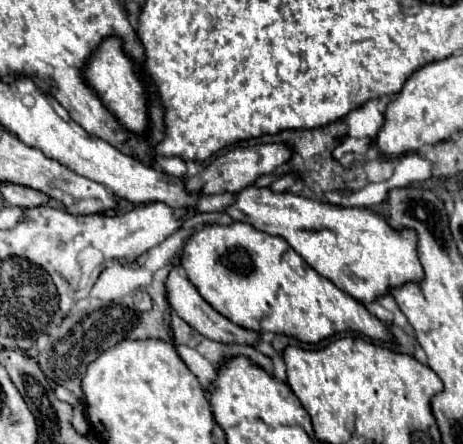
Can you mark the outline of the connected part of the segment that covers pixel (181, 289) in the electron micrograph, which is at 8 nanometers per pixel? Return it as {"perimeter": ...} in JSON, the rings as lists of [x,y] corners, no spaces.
{"perimeter":[[[172,270],[172,274],[168,276],[170,280],[166,282],[168,286],[168,302],[170,306],[176,310],[176,314],[180,314],[180,318],[184,318],[194,330],[198,330],[202,336],[216,340],[216,342],[224,342],[224,344],[248,344],[248,346],[256,346],[256,342],[260,340],[260,334],[252,332],[252,330],[244,330],[240,326],[236,326],[234,322],[230,322],[228,318],[224,318],[222,314],[218,314],[194,288],[194,284],[184,276],[182,270]]]}

